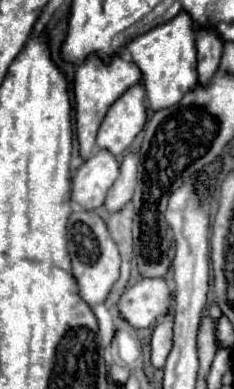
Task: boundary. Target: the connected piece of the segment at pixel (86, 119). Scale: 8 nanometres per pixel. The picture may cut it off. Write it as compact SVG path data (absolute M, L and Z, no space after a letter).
M91 56L87 58L85 62L81 62L77 66L77 72L75 72L75 82L73 82L73 96L75 96L75 116L77 116L77 124L75 124L75 132L77 132L77 140L79 140L79 154L83 160L89 158L89 152L93 152L93 146L95 146L95 136L97 136L97 130L99 130L99 124L101 120L105 118L109 106L133 84L137 84L141 80L141 70L121 58L121 56L115 56L111 60L111 64L103 64L97 56Z

